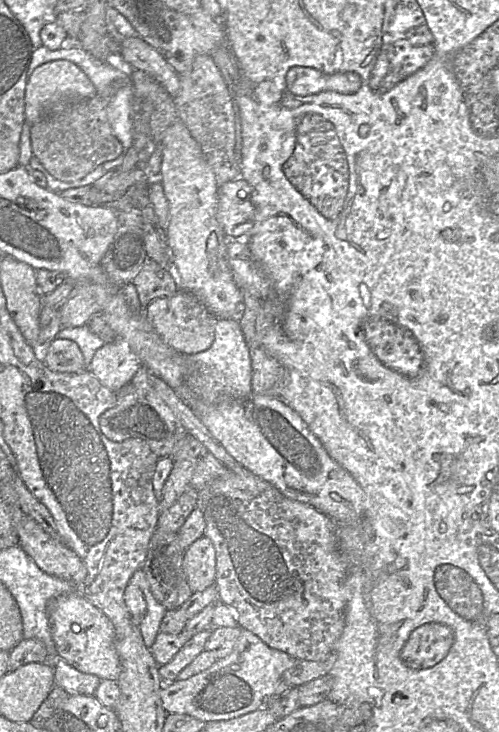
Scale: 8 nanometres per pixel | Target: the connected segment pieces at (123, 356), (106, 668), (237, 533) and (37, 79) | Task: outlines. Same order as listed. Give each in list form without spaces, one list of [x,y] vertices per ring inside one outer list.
[[[121,340],[106,343],[94,355],[88,371],[116,393],[128,384],[142,367],[139,357]]]
[[[73,592],[52,599],[48,605],[48,615],[58,659],[65,660],[80,672],[96,675],[101,680],[118,680],[121,666],[116,650],[115,629],[101,610]]]
[[[228,471],[226,475],[215,479],[198,492],[196,507],[201,510],[205,519],[204,536],[211,540],[215,548],[215,585],[217,587],[218,601],[234,609],[238,626],[258,636],[270,648],[285,652],[292,659],[325,660],[334,651],[334,647],[343,632],[349,599],[347,565],[337,546],[333,521],[312,506],[287,498],[272,484],[250,471],[242,473]]]
[[[54,60],[38,66],[27,79],[24,96],[25,123],[33,125],[46,116],[48,110],[70,99],[91,98],[95,87],[74,63],[68,60]]]

